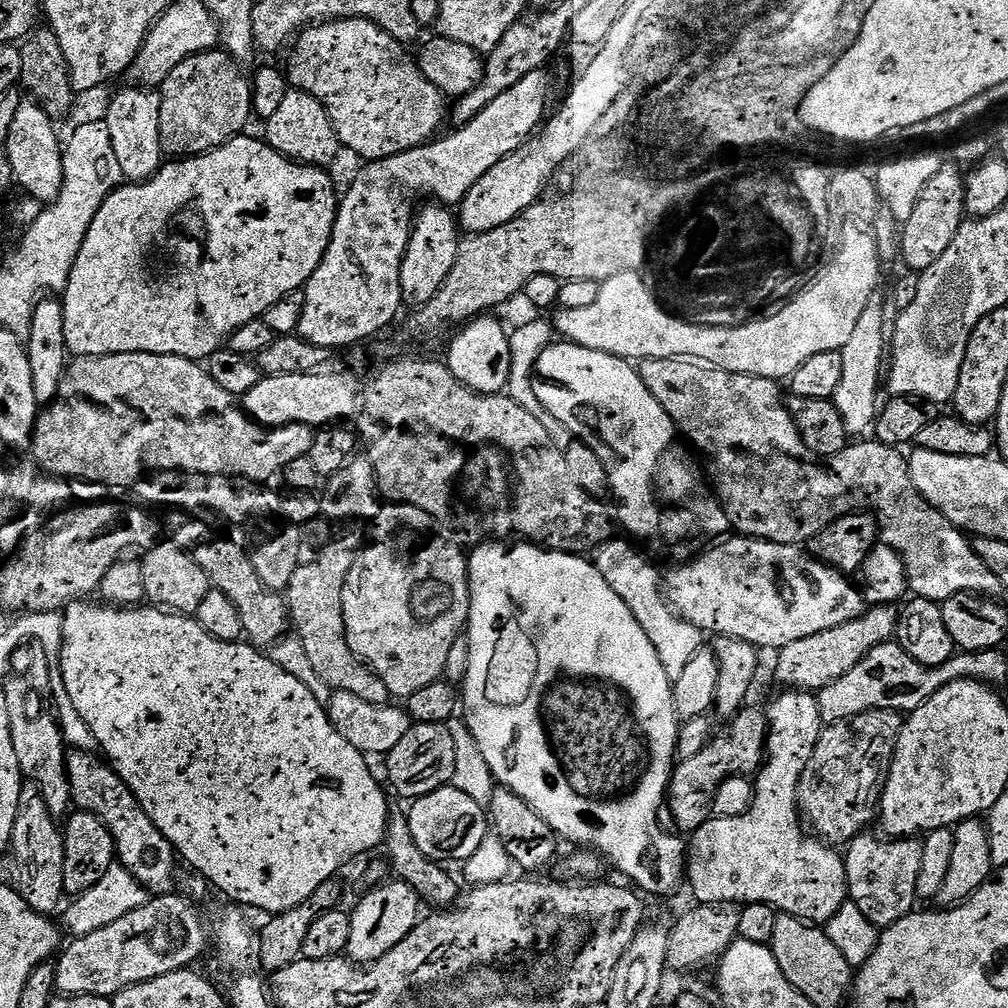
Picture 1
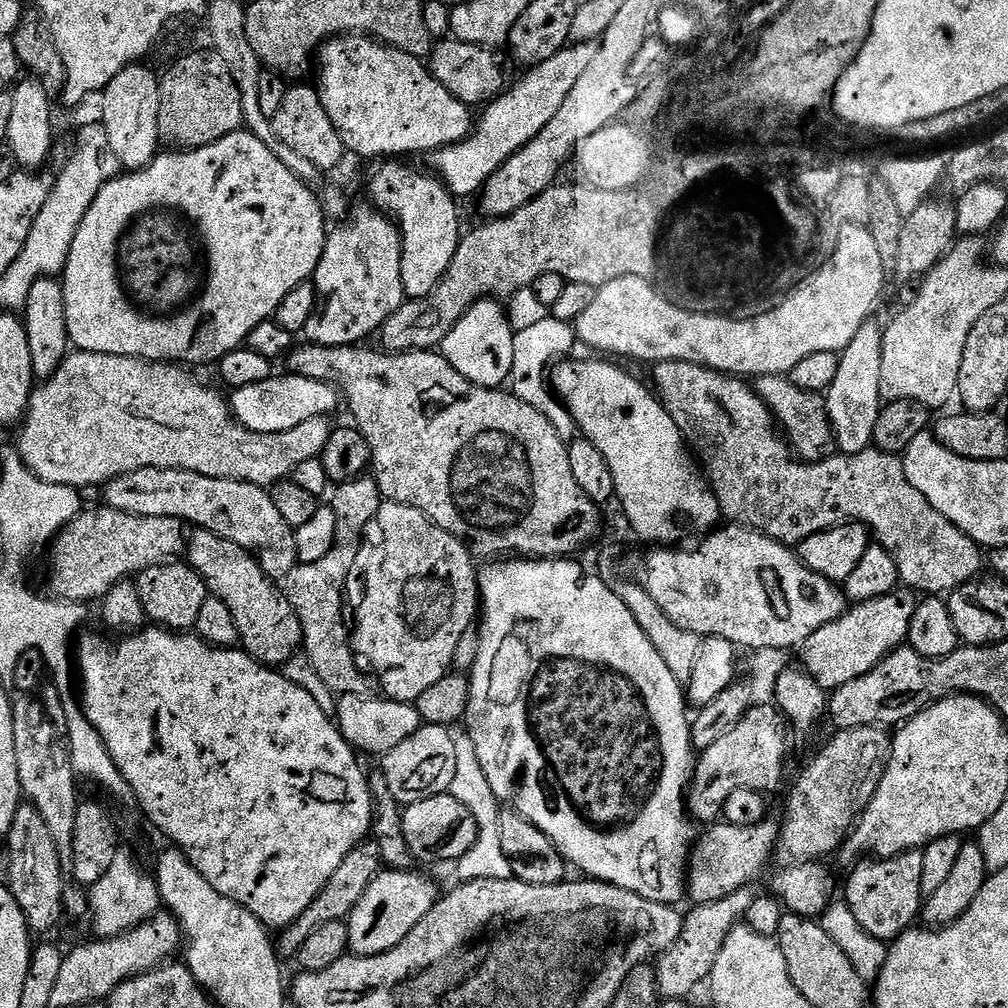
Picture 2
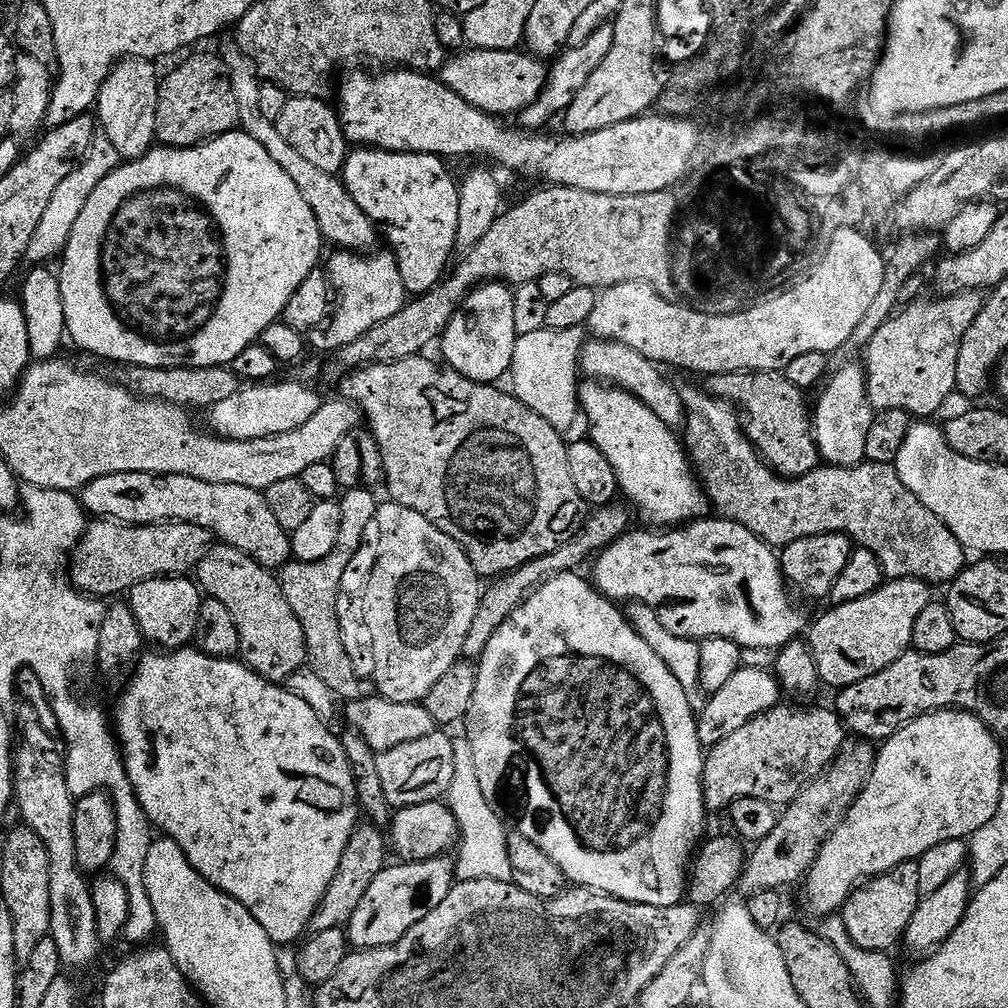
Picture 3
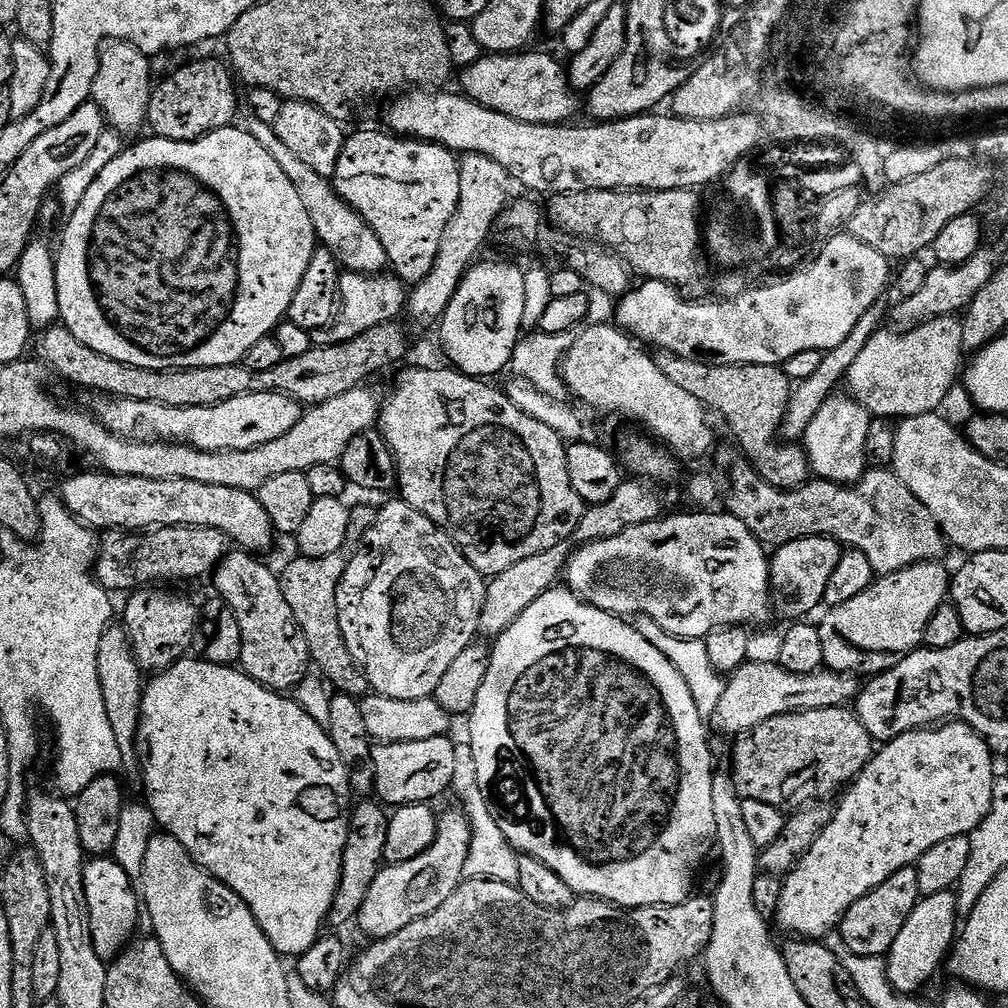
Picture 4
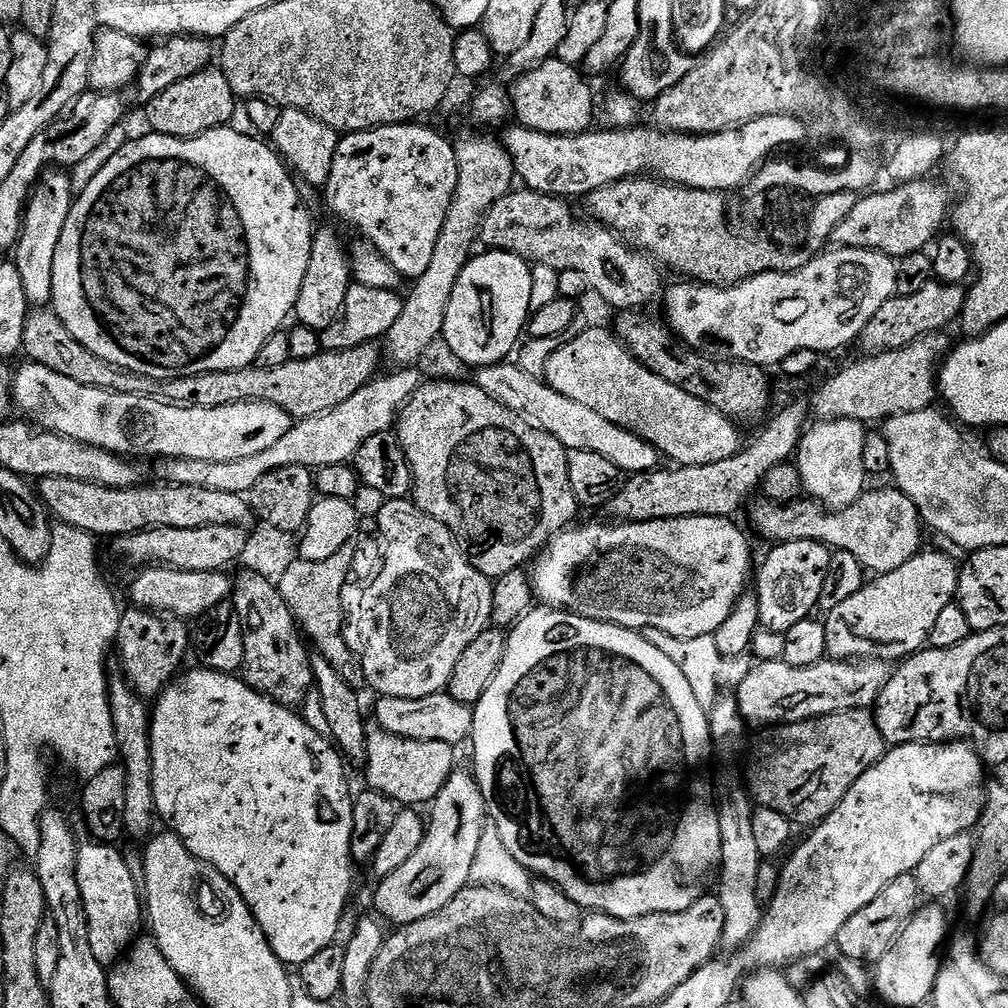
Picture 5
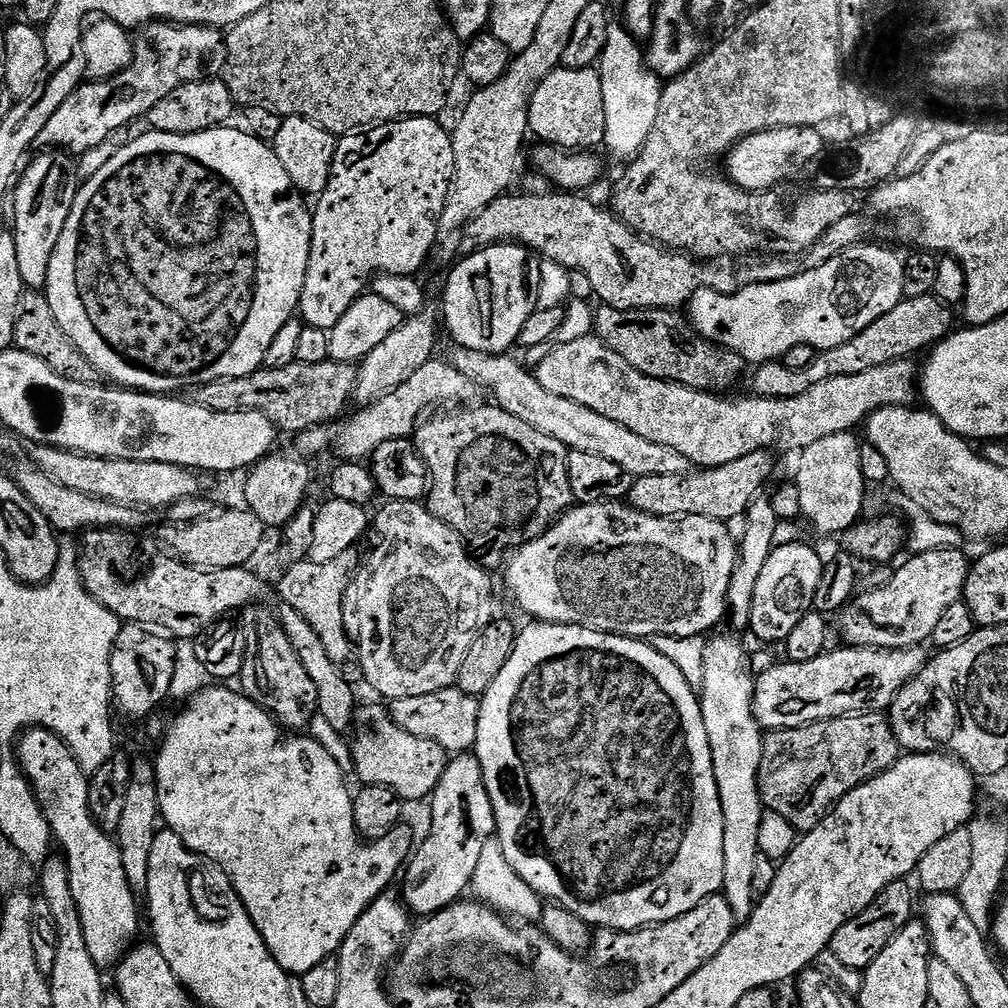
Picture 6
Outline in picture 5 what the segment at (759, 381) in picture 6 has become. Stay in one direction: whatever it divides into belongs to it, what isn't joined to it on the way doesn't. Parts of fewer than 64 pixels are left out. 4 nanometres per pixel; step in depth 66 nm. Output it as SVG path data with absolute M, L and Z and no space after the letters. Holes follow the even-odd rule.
M933 278L914 294L905 297L897 295L888 300L886 306L881 306L878 314L874 314L870 322L866 322L858 341L861 353L875 354L898 350L923 336L943 333L947 324L955 325L959 321L964 310L965 295L965 289L961 285L941 284Z

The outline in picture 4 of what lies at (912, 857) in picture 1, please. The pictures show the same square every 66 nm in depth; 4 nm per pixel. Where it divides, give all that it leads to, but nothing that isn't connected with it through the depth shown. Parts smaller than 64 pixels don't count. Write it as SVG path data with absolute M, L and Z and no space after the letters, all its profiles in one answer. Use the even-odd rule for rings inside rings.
M915 867L898 870L898 874L890 874L890 878L882 882L882 886L874 886L870 894L858 898L858 902L854 902L850 910L846 910L838 925L839 934L854 954L887 957L894 946L894 938L898 938L902 926L906 926L906 918L910 918L920 899L922 897Z

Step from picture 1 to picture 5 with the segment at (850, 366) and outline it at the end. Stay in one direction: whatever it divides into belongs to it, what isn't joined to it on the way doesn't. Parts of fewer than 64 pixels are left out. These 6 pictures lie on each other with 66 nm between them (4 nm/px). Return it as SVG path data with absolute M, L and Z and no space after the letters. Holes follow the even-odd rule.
M836 419L811 425L797 448L796 465L805 493L831 511L852 505L866 490L868 475L863 465L863 447L868 430L863 421Z

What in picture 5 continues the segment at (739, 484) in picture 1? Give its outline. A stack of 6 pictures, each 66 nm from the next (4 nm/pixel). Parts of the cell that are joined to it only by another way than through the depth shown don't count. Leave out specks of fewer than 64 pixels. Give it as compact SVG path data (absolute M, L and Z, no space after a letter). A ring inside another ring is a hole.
M895 486L865 490L856 502L840 511L831 511L816 499L801 498L793 504L775 504L763 498L752 508L756 532L773 545L813 540L833 550L849 552L869 573L879 574L906 566L922 550L925 525L914 502Z

